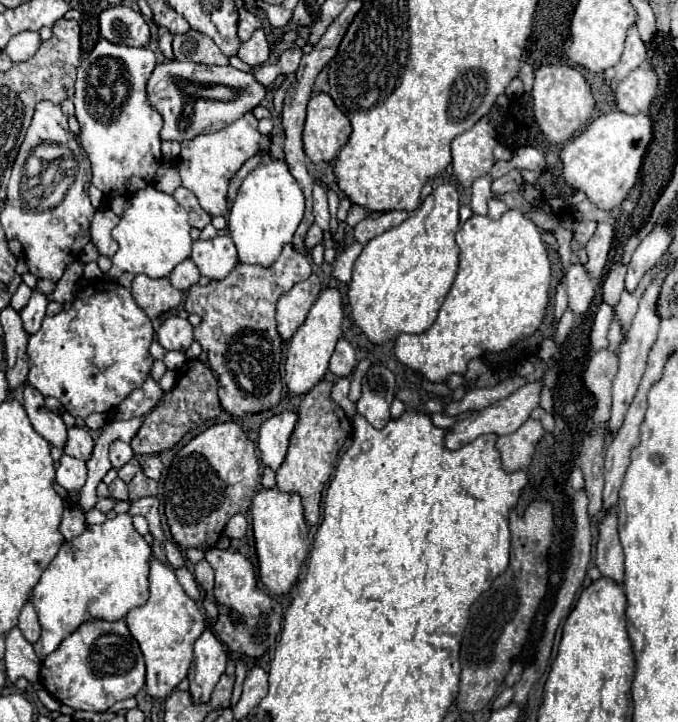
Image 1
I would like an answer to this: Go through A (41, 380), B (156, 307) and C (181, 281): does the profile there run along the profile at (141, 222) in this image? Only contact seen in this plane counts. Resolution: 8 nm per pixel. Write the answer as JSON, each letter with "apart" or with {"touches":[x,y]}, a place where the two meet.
{"A":{"touches":[110,280]},"B":{"touches":[150,275]},"C":{"touches":[176,265]}}

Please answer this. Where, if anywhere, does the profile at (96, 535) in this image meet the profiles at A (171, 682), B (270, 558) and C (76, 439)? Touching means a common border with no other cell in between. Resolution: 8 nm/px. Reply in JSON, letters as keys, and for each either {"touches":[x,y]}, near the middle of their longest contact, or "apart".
{"A":{"touches":[148,590]},"B":"apart","C":"apart"}

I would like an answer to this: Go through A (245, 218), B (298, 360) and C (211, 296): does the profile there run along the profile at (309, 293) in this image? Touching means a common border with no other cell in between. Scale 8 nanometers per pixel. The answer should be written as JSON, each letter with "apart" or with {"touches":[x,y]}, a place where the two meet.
{"A":"apart","B":{"touches":[306,316]},"C":{"touches":[278,299]}}

